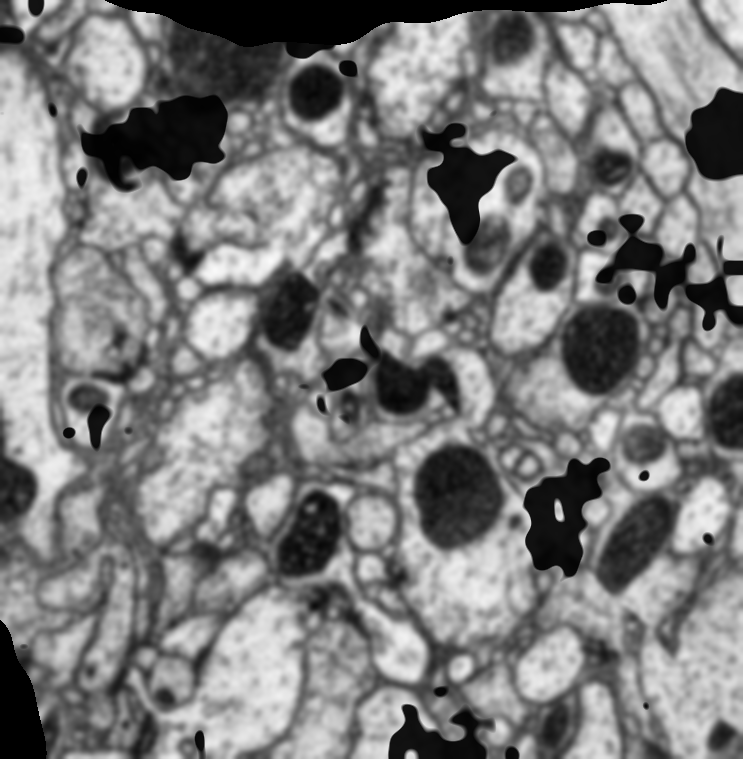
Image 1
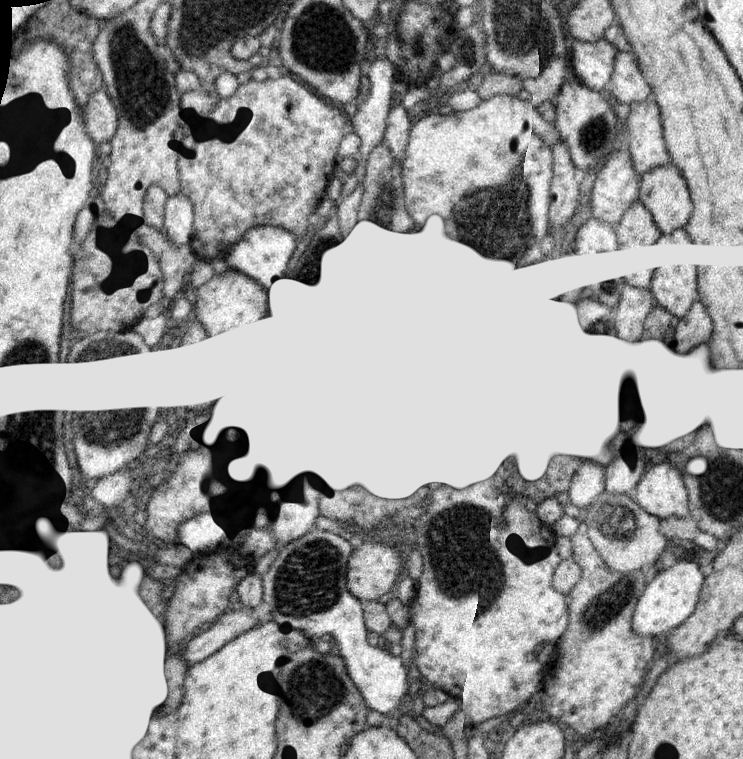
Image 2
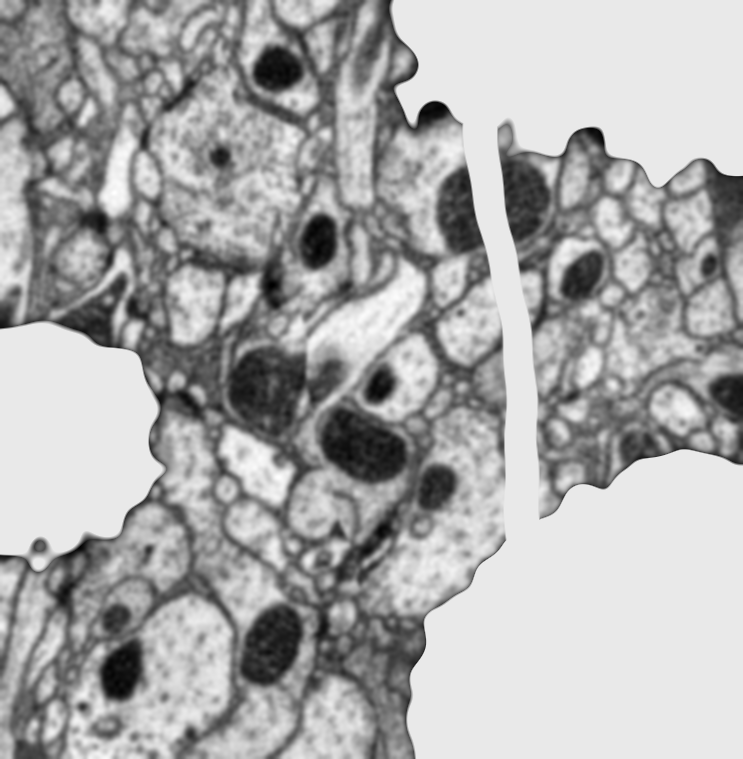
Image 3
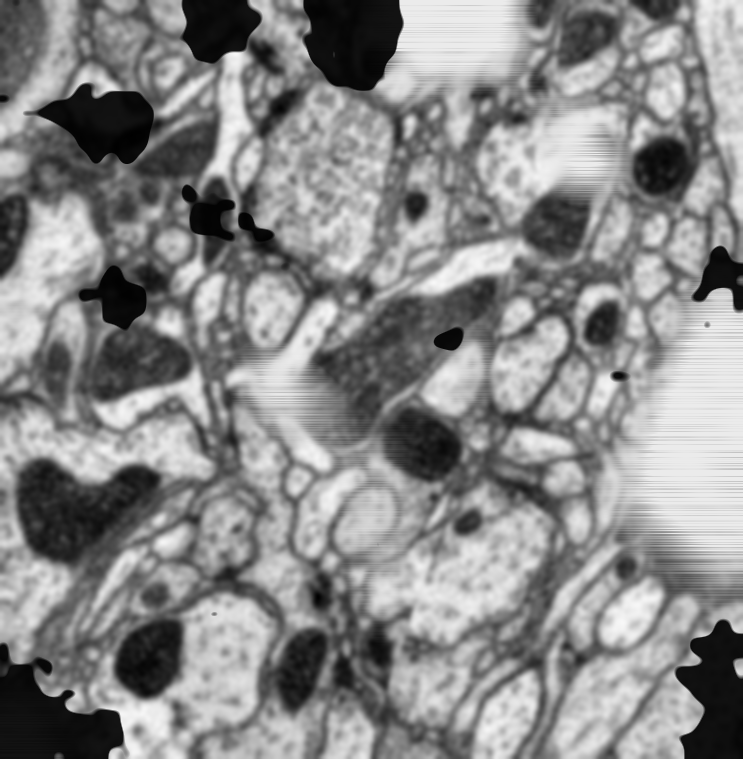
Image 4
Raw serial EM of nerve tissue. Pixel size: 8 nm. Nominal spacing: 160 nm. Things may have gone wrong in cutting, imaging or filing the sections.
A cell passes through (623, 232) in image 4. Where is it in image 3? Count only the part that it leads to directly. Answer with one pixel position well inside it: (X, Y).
(574, 175)

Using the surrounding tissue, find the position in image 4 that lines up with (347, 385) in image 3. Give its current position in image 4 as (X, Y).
(405, 370)

